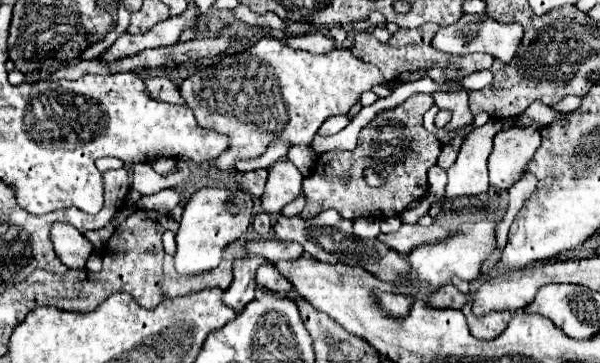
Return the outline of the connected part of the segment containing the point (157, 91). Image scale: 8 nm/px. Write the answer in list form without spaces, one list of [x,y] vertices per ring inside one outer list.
[[[162,74],[150,76],[150,78],[146,78],[146,86],[148,86],[150,96],[156,100],[164,100],[164,102],[172,102],[172,104],[186,104],[184,98],[180,96],[178,86],[168,76],[162,76]]]

